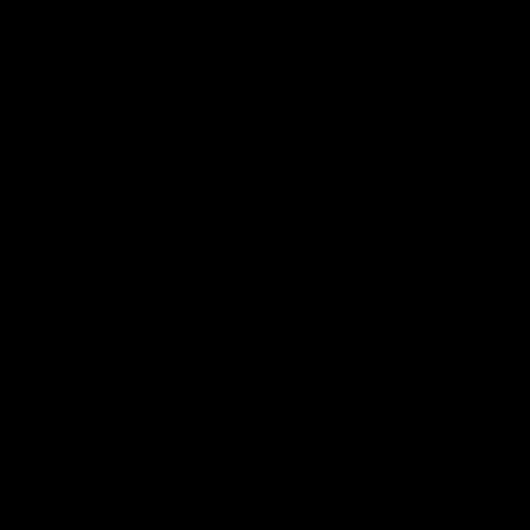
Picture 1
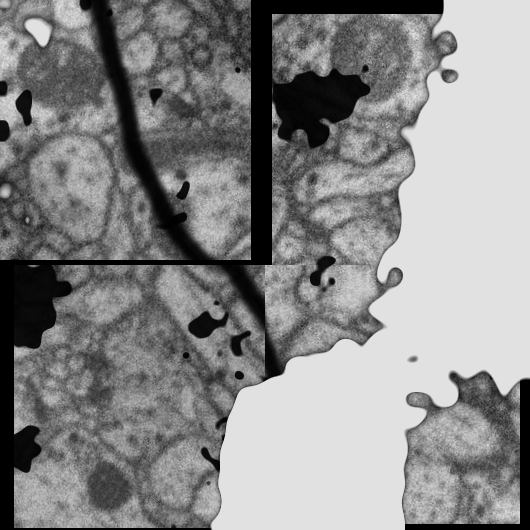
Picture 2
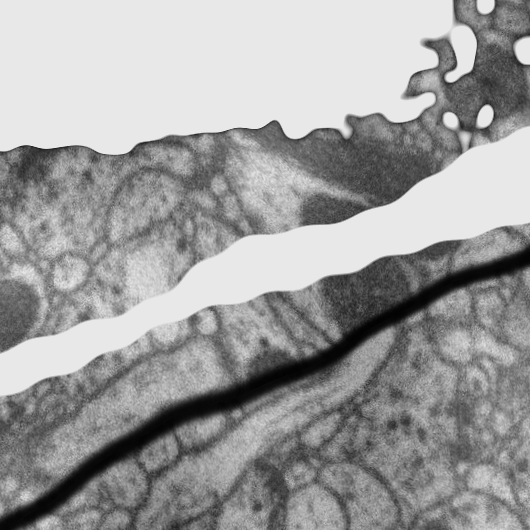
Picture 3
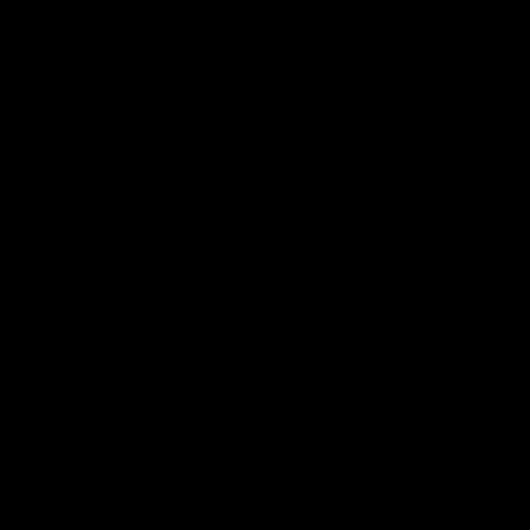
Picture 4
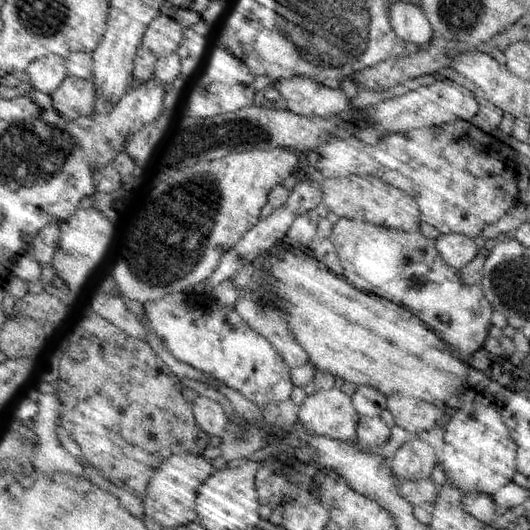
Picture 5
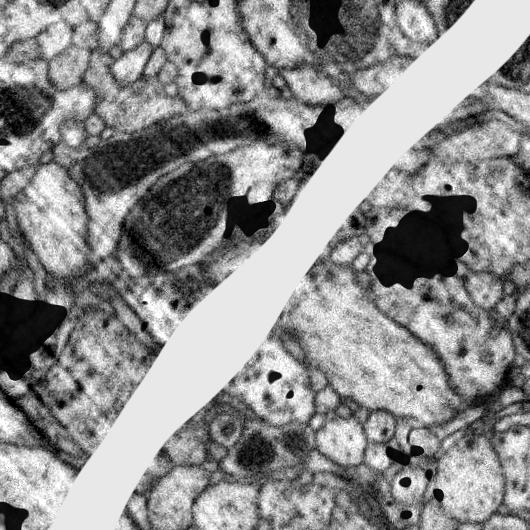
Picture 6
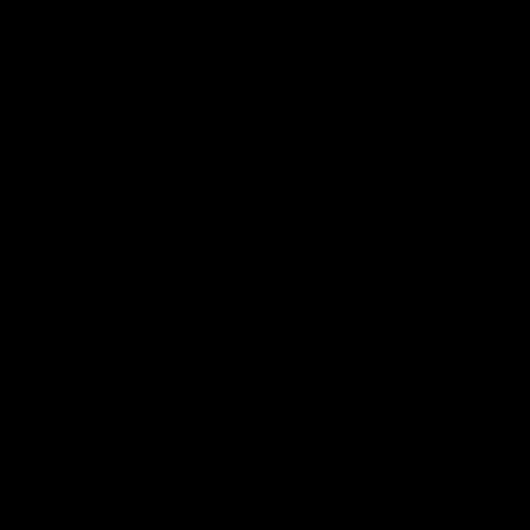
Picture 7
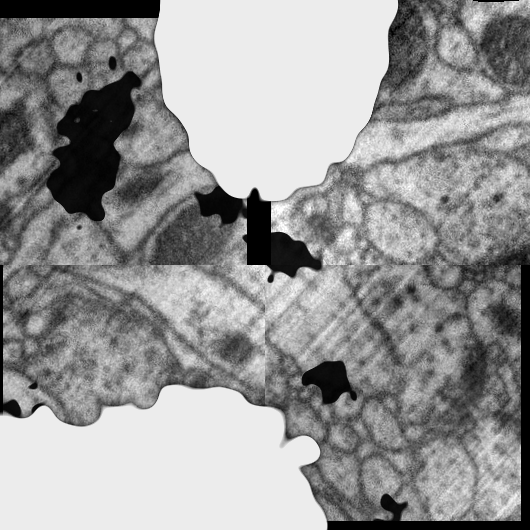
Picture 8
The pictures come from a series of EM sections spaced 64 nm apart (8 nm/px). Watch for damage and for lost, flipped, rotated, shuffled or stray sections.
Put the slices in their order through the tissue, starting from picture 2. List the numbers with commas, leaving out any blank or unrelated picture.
2, 3, 5, 6, 8

